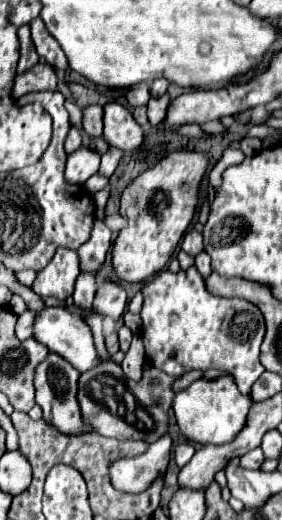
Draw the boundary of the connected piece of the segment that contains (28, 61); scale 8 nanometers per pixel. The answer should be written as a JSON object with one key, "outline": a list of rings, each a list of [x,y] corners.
{"outline":[[[22,25],[18,29],[18,39],[20,39],[20,59],[18,59],[18,69],[16,71],[26,71],[26,69],[34,67],[38,63],[38,59],[40,59],[34,45],[32,45],[28,25]]]}

